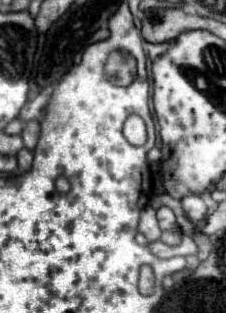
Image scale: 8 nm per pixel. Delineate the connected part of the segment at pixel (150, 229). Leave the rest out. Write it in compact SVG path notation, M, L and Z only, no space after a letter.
M149 205L141 211L139 231L147 237L147 241L157 241L161 237L161 229L159 229L159 223L155 219L155 209L149 207Z

